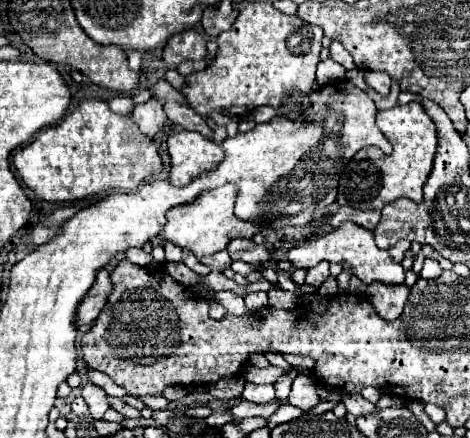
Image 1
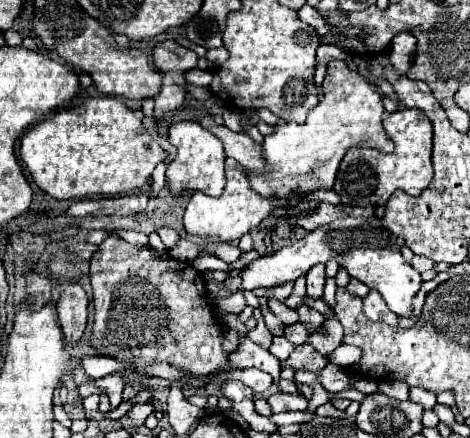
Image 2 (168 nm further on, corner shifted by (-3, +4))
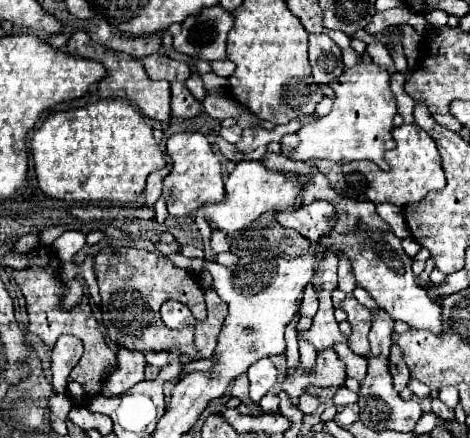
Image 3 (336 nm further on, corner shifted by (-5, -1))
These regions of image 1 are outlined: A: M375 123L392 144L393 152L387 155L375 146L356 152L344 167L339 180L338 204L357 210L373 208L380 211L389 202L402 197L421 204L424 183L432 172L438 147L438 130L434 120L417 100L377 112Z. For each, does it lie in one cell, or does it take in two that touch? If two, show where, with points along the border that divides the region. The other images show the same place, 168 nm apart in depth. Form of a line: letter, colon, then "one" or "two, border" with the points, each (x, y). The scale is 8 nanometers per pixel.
A: one

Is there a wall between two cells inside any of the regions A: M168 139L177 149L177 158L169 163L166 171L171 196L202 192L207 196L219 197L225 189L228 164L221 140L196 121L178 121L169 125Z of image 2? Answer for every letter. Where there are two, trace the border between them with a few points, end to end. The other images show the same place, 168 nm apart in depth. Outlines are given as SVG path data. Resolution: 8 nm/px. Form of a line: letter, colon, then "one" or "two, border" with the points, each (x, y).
A: one

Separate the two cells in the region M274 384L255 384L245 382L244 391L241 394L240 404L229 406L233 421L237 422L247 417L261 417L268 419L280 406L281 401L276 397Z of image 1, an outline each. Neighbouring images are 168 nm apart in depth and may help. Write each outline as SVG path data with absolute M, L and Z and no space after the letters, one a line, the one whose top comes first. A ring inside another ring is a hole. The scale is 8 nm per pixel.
M245 382L244 391L241 394L242 399L247 400L247 402L254 402L254 404L266 404L269 402L275 402L276 388L274 384L255 384L250 382Z
M242 399L240 404L234 404L234 406L229 406L230 414L233 421L237 422L243 418L247 417L261 417L268 419L272 416L280 406L281 401L278 399L275 402L269 402L266 404L254 404L254 402L247 402L247 400Z

